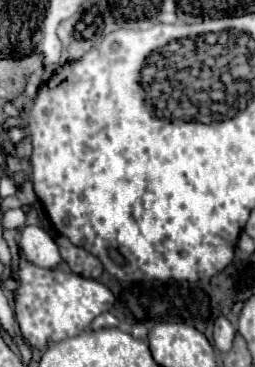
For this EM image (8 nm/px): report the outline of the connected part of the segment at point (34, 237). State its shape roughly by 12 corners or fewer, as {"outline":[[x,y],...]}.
{"outline":[[37,225],[23,229],[19,247],[37,267],[61,263],[57,243]]}

